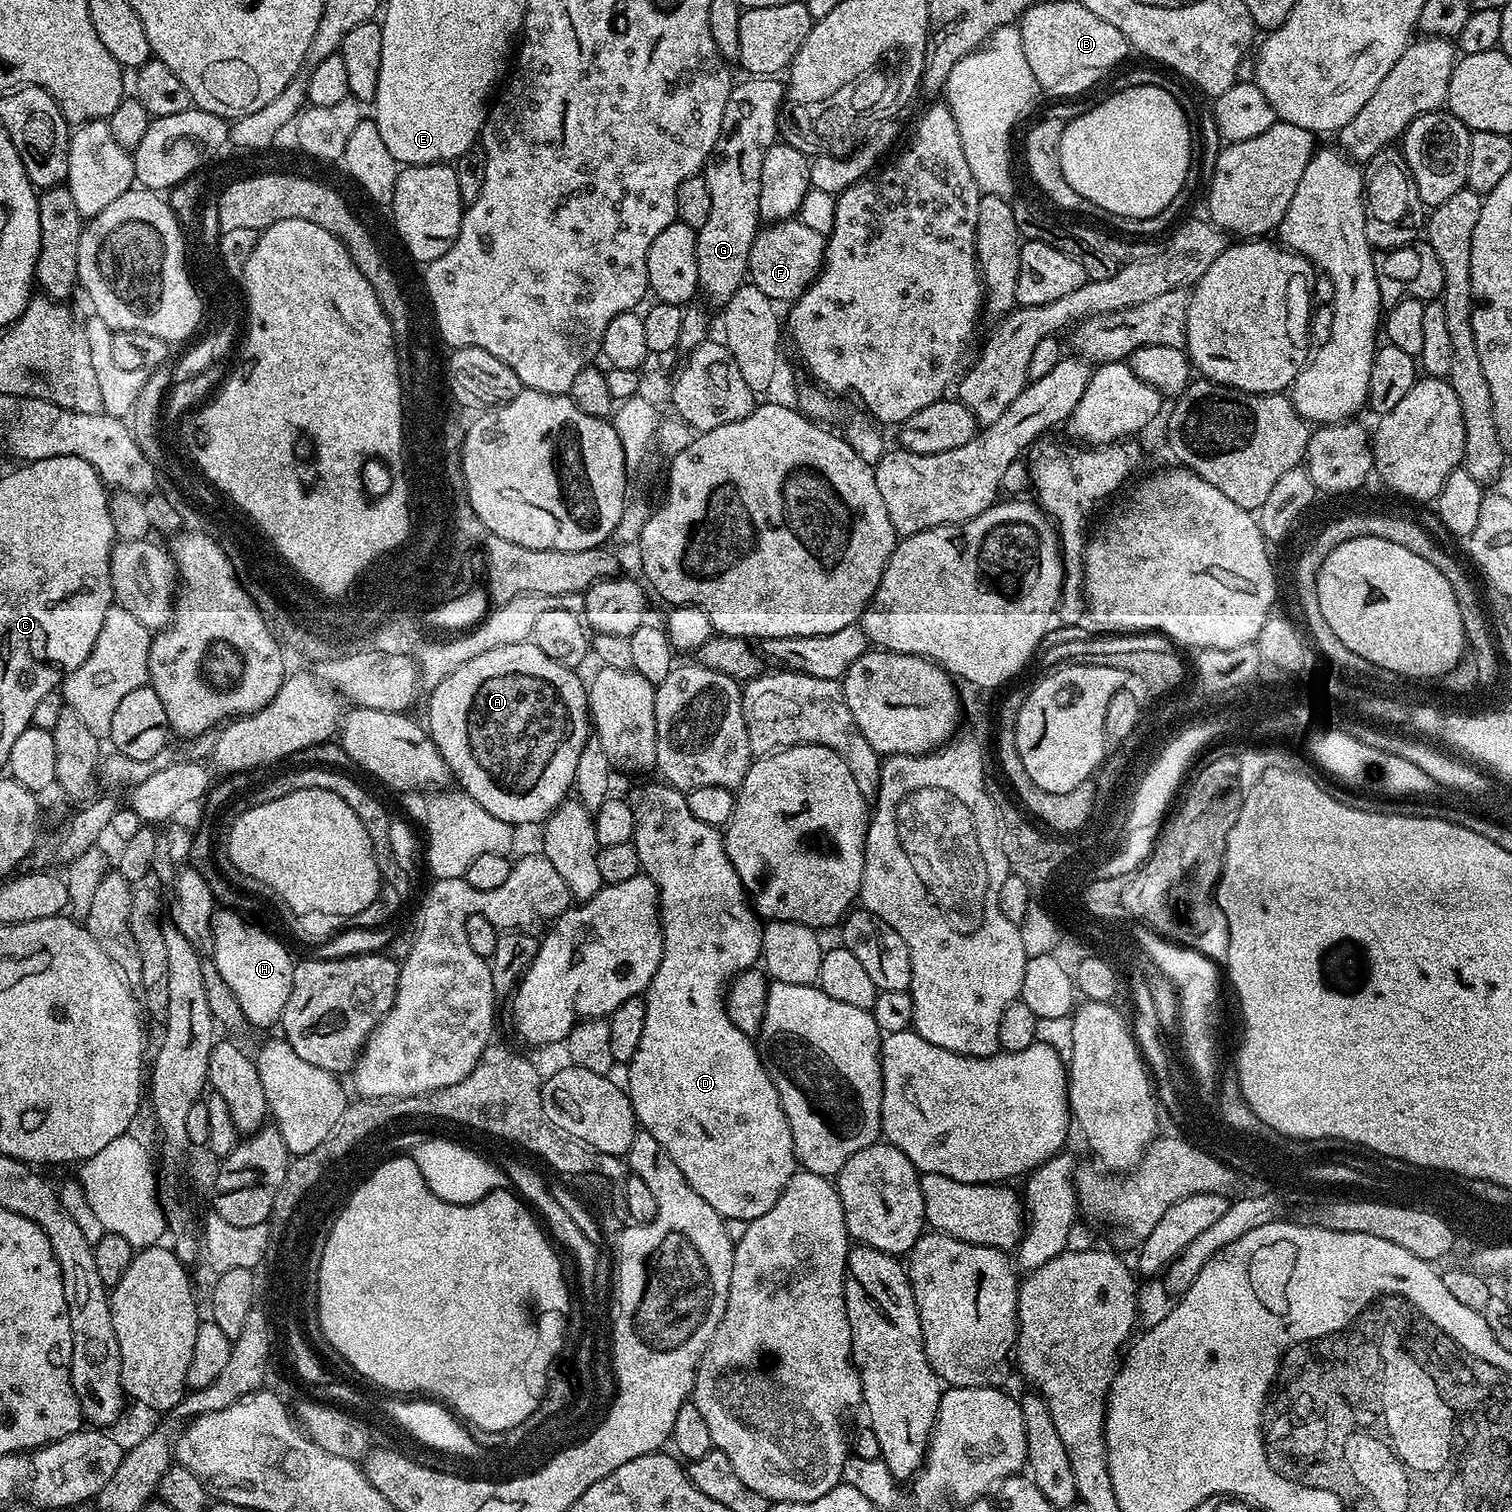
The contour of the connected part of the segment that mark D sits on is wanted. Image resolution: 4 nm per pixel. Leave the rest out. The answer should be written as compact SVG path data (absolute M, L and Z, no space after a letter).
M667 782L660 784L640 784L632 793L627 793L628 805L634 810L634 834L632 843L638 850L640 859L640 870L643 875L648 876L654 882L654 886L660 895L660 926L664 933L664 953L658 962L658 970L650 982L648 991L643 993L642 999L646 1006L646 1022L642 1030L642 1038L638 1042L638 1050L634 1050L634 1058L628 1061L626 1071L628 1071L628 1084L626 1091L632 1109L636 1115L637 1125L643 1131L650 1134L650 1138L658 1141L658 1146L674 1158L678 1170L698 1190L699 1196L706 1198L710 1206L718 1215L723 1216L725 1221L732 1219L742 1219L745 1221L757 1220L778 1202L782 1190L790 1182L790 1178L798 1171L796 1162L796 1151L794 1142L790 1134L790 1126L786 1122L786 1114L782 1110L782 1102L774 1082L768 1077L768 1071L764 1069L764 1061L760 1059L760 1053L753 1037L742 1034L734 1022L730 1022L730 1014L724 1005L724 998L728 991L728 985L732 983L732 978L740 972L753 967L760 960L760 947L762 946L761 917L758 915L748 891L744 888L744 883L738 878L734 866L724 849L724 838L719 828L706 826L706 822L698 822L694 814L690 814L690 806L686 806L686 795L681 789L673 788Z

